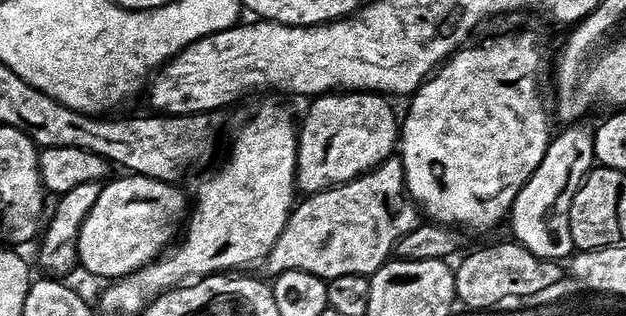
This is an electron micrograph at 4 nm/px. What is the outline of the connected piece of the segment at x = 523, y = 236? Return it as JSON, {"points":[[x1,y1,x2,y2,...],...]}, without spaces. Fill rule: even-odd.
{"points":[[586,120,574,121,573,124,565,125,560,134,555,133,551,137,544,158,541,159,539,166,529,176,528,182,521,187,508,213,508,225,510,224,514,234,513,239,536,254,541,260,560,262,567,259,575,251,570,222,572,198,575,197,576,190,579,189,587,174,596,164,594,159,595,127,587,122]]}

